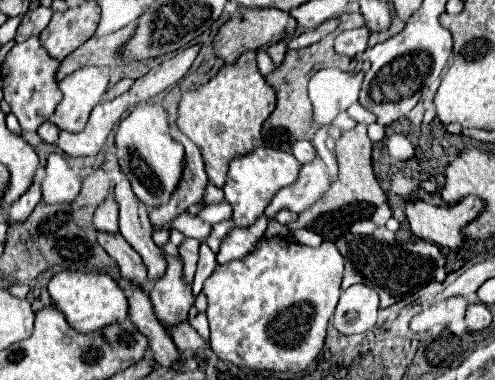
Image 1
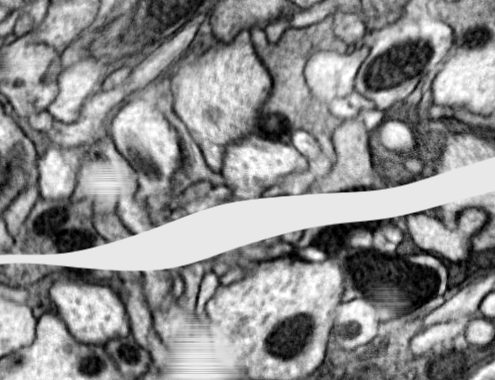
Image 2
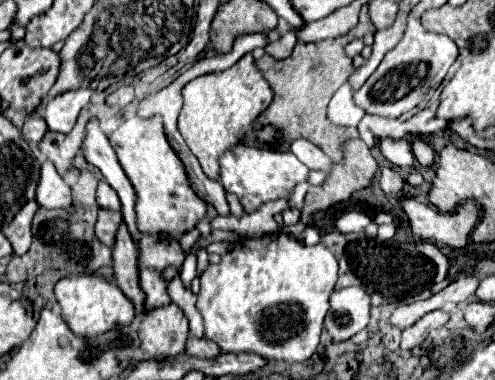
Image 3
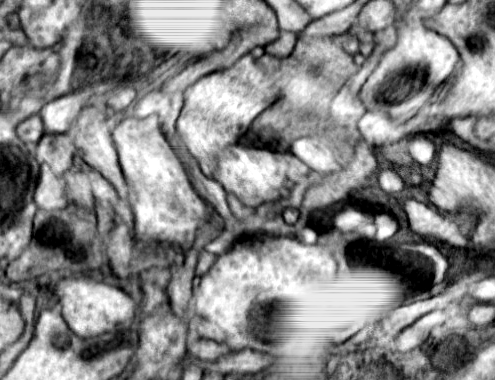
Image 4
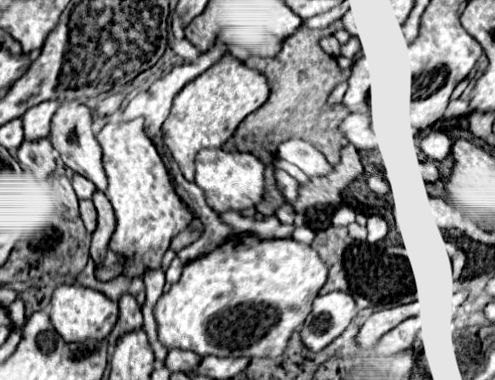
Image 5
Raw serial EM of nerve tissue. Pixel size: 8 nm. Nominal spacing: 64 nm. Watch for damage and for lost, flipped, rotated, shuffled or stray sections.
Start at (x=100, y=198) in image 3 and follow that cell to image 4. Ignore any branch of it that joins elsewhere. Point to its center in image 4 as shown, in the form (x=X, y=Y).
(x=104, y=192)

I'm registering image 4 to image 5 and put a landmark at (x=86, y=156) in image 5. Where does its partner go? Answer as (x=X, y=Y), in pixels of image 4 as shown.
(x=103, y=152)

